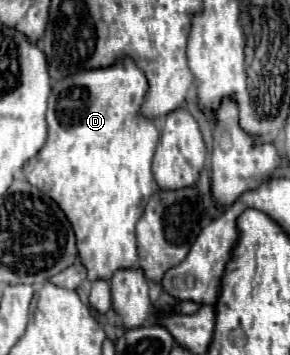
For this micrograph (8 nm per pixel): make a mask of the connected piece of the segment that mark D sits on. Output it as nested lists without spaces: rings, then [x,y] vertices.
[[[129,56],[113,62],[107,68],[83,70],[61,78],[49,96],[47,142],[37,152],[37,156],[33,156],[23,166],[27,182],[53,198],[69,218],[77,236],[79,258],[87,268],[89,280],[109,280],[115,270],[137,264],[135,224],[141,218],[151,194],[155,192],[151,160],[159,138],[153,118],[141,114],[147,90],[149,82],[145,72]]]

